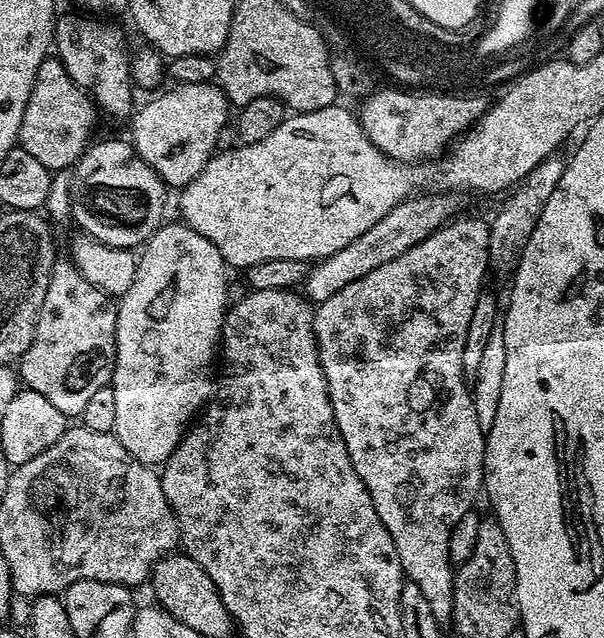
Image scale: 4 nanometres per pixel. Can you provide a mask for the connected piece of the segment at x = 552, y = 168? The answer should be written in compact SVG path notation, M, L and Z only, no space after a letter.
M558 154L548 156L538 164L516 185L504 198L506 199L495 218L489 221L488 233L490 234L490 250L488 251L489 267L500 274L511 273L520 262L520 256L524 252L526 242L533 233L534 226L549 201L550 194L558 184L558 179L564 173L565 159Z

